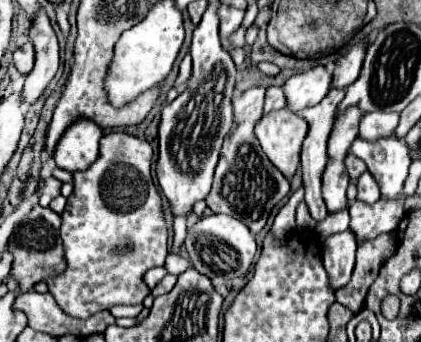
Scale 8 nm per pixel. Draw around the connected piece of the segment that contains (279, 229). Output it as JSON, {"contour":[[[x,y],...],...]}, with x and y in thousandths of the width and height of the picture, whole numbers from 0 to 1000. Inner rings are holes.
{"contour":[[[715,544],[713,556],[703,556],[689,585],[675,596],[675,608],[660,620],[651,655],[646,655],[646,678],[651,690],[660,690],[660,702],[675,702],[684,690],[684,678],[694,678],[703,667],[698,649],[698,626],[703,626],[703,602],[713,596],[713,585],[722,579],[722,547]]]}

